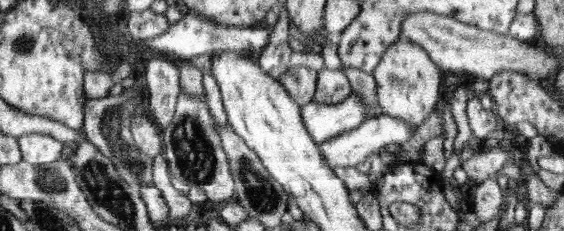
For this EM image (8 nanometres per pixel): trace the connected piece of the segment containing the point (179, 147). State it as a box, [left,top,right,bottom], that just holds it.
[161,89,235,205]

